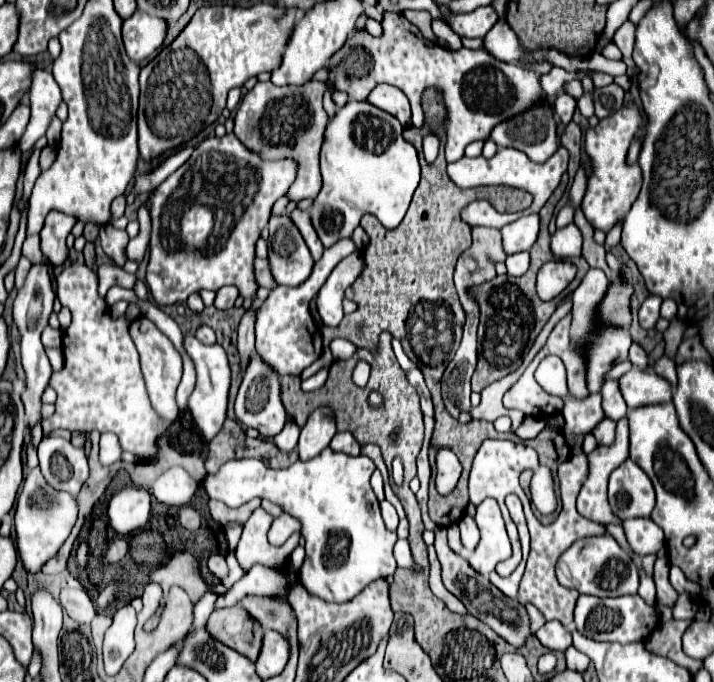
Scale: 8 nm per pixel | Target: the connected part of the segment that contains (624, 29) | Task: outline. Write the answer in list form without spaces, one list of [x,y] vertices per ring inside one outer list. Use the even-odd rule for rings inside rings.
[[[626,21],[615,32],[613,43],[620,48],[624,60],[628,60],[632,56],[632,50],[634,50],[636,24]]]

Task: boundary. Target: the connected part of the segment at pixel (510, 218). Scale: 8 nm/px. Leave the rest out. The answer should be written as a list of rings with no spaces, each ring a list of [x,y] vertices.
[[[476,200],[470,202],[464,210],[462,210],[462,220],[470,226],[488,226],[488,228],[502,228],[508,222],[514,222],[522,216],[520,214],[498,214],[494,210],[494,206],[486,200]]]

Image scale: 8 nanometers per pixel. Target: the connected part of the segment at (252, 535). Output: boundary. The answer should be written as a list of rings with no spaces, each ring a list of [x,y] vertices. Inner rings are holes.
[[[258,508],[250,518],[248,522],[244,524],[244,532],[242,532],[242,538],[236,546],[236,560],[240,564],[240,568],[244,572],[248,572],[254,564],[262,564],[262,566],[268,566],[268,568],[274,568],[274,570],[280,570],[288,564],[288,558],[292,554],[292,550],[298,546],[298,540],[300,540],[300,532],[294,532],[286,544],[282,546],[272,546],[266,538],[268,534],[268,528],[272,524],[272,516],[266,514],[262,508]]]

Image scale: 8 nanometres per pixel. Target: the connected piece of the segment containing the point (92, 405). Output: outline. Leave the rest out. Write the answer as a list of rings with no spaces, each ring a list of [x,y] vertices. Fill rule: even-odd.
[[[74,262],[66,266],[56,276],[56,284],[56,296],[62,306],[70,308],[72,324],[62,336],[64,366],[50,376],[50,386],[56,390],[58,400],[56,412],[48,422],[52,428],[64,428],[70,432],[114,432],[122,450],[128,450],[138,458],[154,456],[158,452],[156,440],[166,432],[166,426],[146,396],[138,352],[128,332],[130,320],[126,314],[112,318],[110,306],[98,296],[98,274],[86,264]]]

